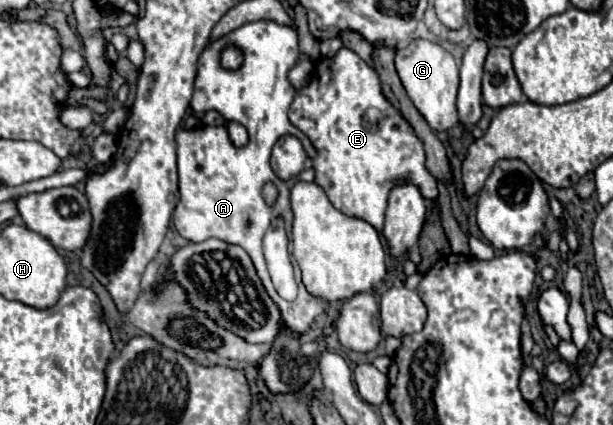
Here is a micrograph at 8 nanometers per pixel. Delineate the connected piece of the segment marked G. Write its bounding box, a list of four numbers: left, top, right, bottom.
[394,39,458,131]

